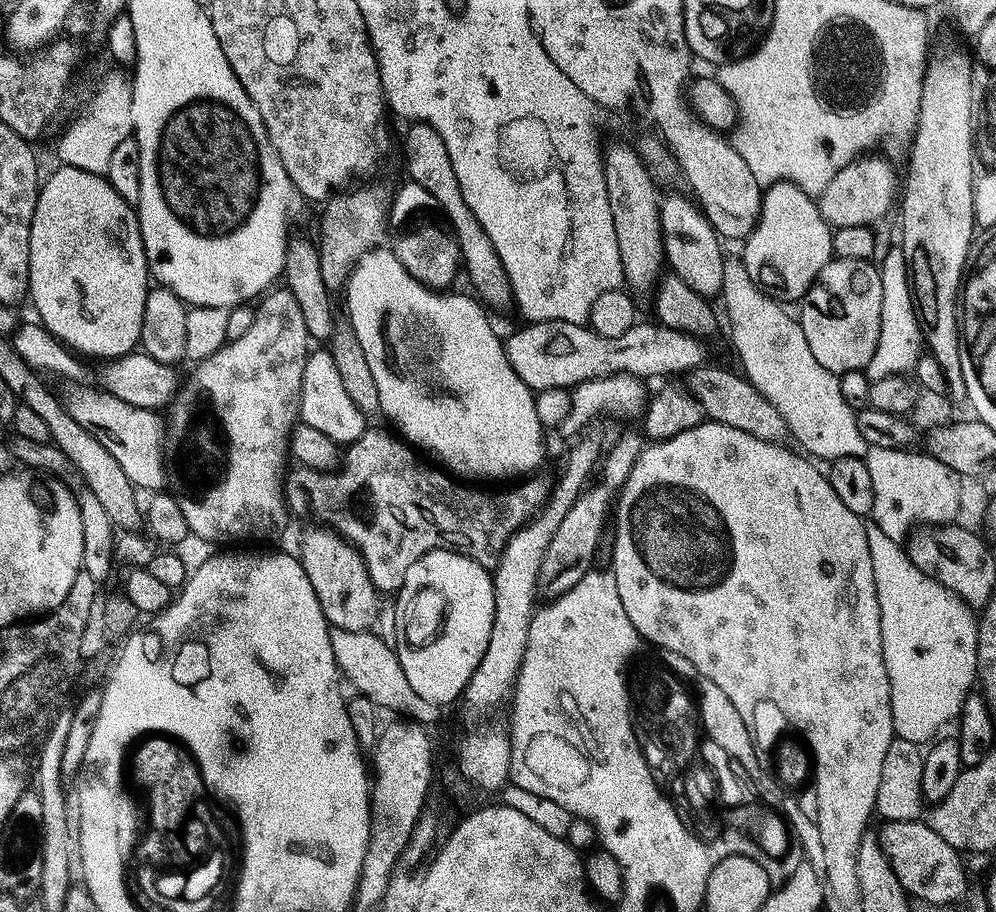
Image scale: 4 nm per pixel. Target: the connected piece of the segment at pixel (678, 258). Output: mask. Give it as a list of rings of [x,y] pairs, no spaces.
[[[672,192],[669,196],[659,197],[664,259],[667,267],[675,276],[682,278],[682,282],[686,282],[690,290],[705,298],[719,297],[724,286],[726,263],[724,252],[720,249],[721,237],[712,229],[712,223],[704,217],[703,211],[687,195],[685,196]]]

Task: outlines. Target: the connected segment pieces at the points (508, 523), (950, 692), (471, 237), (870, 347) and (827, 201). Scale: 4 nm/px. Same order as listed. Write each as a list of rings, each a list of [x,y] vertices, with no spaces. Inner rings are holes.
[[[365,430],[354,443],[347,445],[338,470],[308,470],[300,480],[305,498],[312,503],[313,514],[320,519],[317,521],[336,532],[359,552],[370,582],[380,594],[399,592],[406,578],[406,570],[410,570],[410,566],[414,566],[418,558],[422,558],[427,552],[433,552],[435,548],[461,552],[485,566],[495,565],[509,538],[548,501],[550,484],[540,474],[521,479],[520,488],[513,492],[496,492],[491,496],[490,493],[483,492],[480,489],[483,487],[480,486],[468,486],[472,488],[464,489],[460,484],[452,484],[453,477],[447,471],[440,470],[440,473],[436,473],[415,454],[417,455],[399,435]]]
[[[871,522],[865,523],[866,546],[870,546],[870,562],[874,566],[874,582],[878,590],[878,606],[880,607],[880,621],[882,622],[882,654],[886,662],[886,674],[890,678],[890,706],[892,707],[892,731],[897,737],[906,742],[914,742],[923,745],[924,740],[931,741],[937,735],[943,724],[948,724],[957,719],[960,715],[960,707],[964,705],[964,699],[973,691],[976,684],[976,621],[973,609],[969,608],[963,600],[959,600],[954,593],[946,590],[934,578],[922,574],[914,562],[910,562],[907,551],[902,547],[901,541],[890,538],[887,534],[882,534],[878,525]]]
[[[419,122],[409,123],[407,127],[408,133],[404,136],[404,168],[408,171],[407,179],[428,190],[436,199],[439,211],[442,210],[448,215],[448,220],[452,223],[451,231],[454,233],[454,239],[460,245],[463,271],[468,271],[473,286],[477,288],[475,291],[479,299],[488,306],[504,304],[507,300],[509,303],[513,299],[513,294],[512,288],[508,285],[508,275],[504,273],[504,267],[490,238],[482,230],[482,226],[462,198],[458,186],[458,174],[454,174],[454,166],[450,162],[450,150],[446,150],[446,142],[442,142],[442,134],[438,134],[434,126]]]
[[[833,258],[799,301],[798,308],[806,343],[826,370],[839,374],[867,369],[870,358],[874,358],[882,326],[882,278],[875,263]]]
[[[864,154],[851,160],[830,182],[826,182],[826,190],[818,197],[820,213],[835,230],[842,226],[876,226],[876,223],[887,214],[898,200],[898,176],[888,160],[883,160],[876,154]]]

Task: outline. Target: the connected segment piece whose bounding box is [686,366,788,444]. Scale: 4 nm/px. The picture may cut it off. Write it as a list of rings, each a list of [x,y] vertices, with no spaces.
[[[708,367],[693,368],[687,373],[686,387],[711,423],[734,426],[734,430],[746,430],[746,434],[754,434],[754,438],[762,438],[771,444],[779,444],[788,436],[788,427],[782,414],[770,406],[767,398],[749,382],[747,376],[739,371],[731,372],[728,368]]]

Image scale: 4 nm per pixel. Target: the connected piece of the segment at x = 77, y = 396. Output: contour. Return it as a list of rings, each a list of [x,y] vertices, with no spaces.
[[[72,386],[66,397],[66,407],[74,421],[90,432],[110,452],[111,457],[122,466],[132,485],[137,489],[160,490],[166,484],[166,468],[164,472],[164,448],[166,452],[166,424],[159,411],[143,408],[142,406],[130,406],[130,402],[122,402],[122,398],[114,398],[114,394],[105,392],[103,387],[80,388],[84,386]]]

